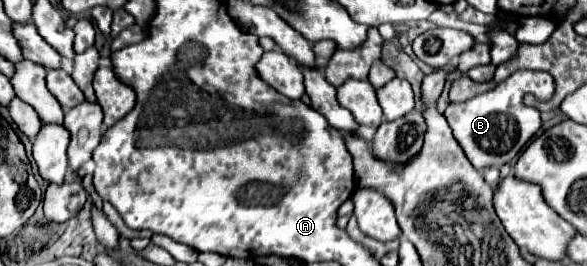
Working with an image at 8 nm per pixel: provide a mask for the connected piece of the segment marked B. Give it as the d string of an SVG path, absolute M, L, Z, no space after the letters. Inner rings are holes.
M515 71L491 91L475 95L473 99L467 99L463 103L449 103L445 111L447 123L475 169L481 171L489 165L501 167L505 163L511 163L523 151L529 139L539 131L541 113L535 107L523 105L523 95L527 91L542 91L528 94L533 94L542 101L549 100L555 91L554 79L543 71Z

